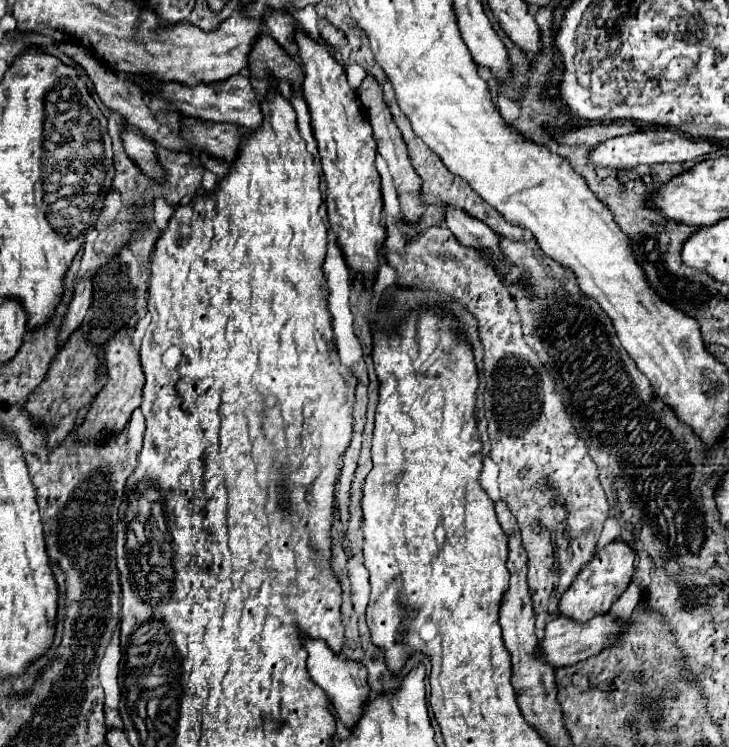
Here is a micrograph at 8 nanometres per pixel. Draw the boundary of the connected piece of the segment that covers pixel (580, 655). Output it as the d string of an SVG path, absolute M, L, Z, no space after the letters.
M600 615L600 617L594 617L594 619L590 619L588 623L584 623L584 625L576 625L574 621L568 621L568 617L556 617L552 623L548 623L546 625L546 629L544 629L544 637L540 639L540 647L538 647L538 651L536 651L536 657L540 657L540 659L544 659L548 665L552 665L552 667L556 667L556 669L560 669L560 667L566 667L566 665L574 665L574 663L578 663L578 661L582 661L582 659L588 659L588 657L592 657L592 655L596 655L602 647L604 647L604 643L606 643L606 639L610 637L610 635L614 635L614 633L620 633L620 631L626 631L626 627L628 627L628 621L614 621L614 619L610 619L608 615Z

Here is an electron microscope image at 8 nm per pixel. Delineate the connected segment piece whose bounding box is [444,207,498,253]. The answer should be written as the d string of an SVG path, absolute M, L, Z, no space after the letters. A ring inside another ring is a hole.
M446 207L446 225L454 237L468 247L476 247L482 253L492 253L498 249L498 235L488 225L468 215L460 207Z

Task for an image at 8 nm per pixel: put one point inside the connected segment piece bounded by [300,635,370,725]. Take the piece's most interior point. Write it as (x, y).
(344, 680)

